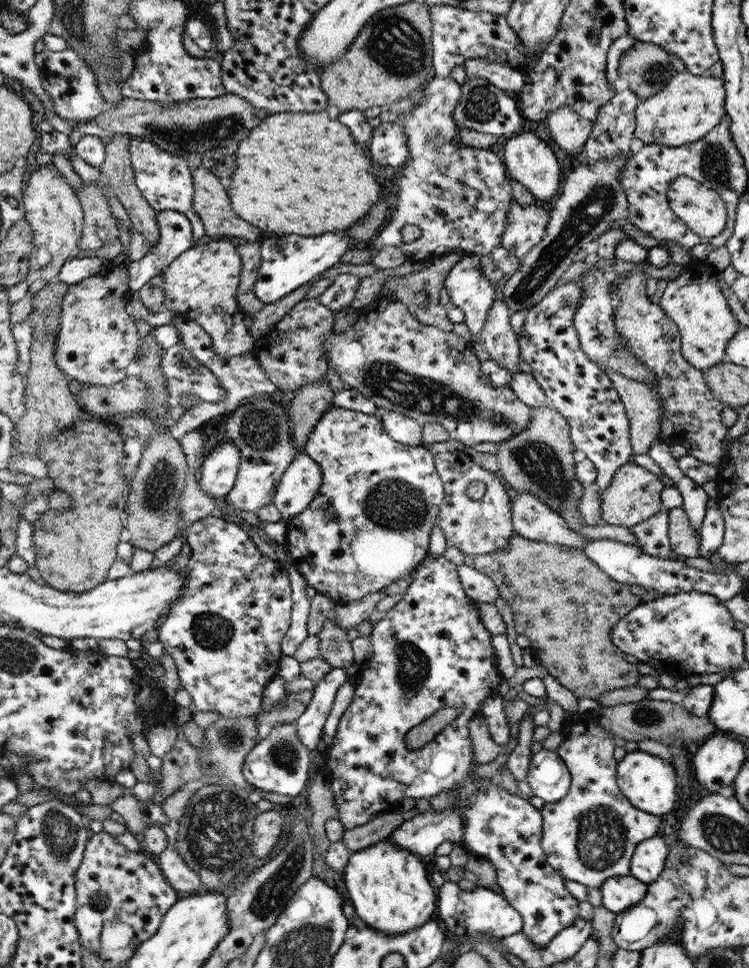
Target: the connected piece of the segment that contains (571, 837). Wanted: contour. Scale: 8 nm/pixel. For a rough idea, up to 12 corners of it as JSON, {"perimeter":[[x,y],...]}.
{"perimeter":[[569,718],[541,848],[567,880],[628,876],[663,816],[617,786],[614,736]]}

